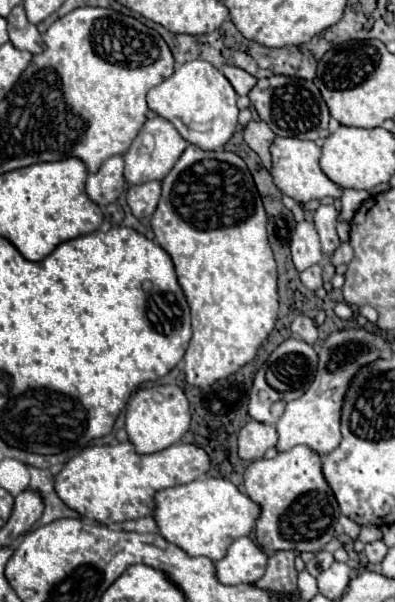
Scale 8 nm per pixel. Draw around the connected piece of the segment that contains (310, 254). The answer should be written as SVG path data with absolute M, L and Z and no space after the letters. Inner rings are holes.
M311 221L297 223L297 229L291 239L291 255L297 271L305 271L307 267L321 265L325 261L319 245L319 235Z

